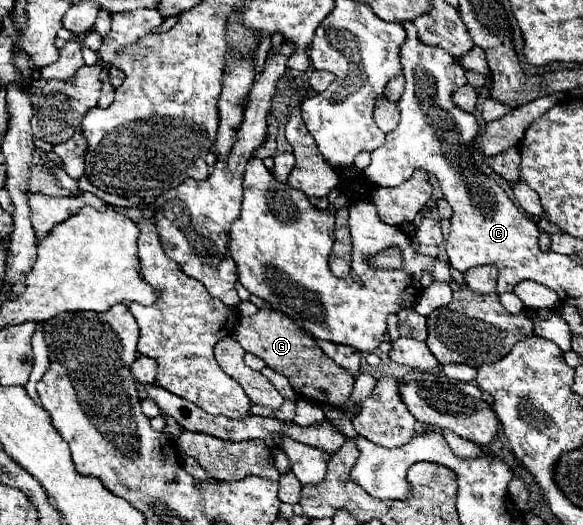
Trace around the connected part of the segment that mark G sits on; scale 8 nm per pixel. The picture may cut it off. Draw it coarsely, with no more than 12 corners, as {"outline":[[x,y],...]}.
{"outline":[[280,311],[240,317],[234,339],[314,403],[354,379]]}

